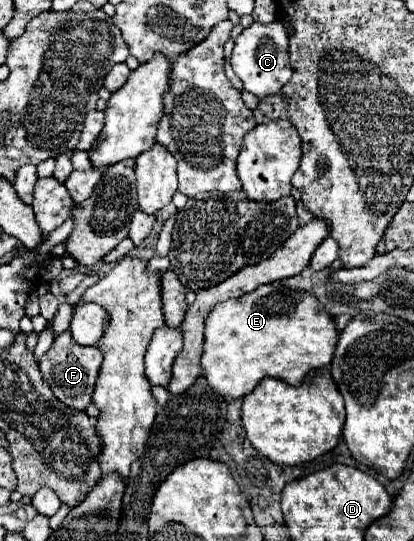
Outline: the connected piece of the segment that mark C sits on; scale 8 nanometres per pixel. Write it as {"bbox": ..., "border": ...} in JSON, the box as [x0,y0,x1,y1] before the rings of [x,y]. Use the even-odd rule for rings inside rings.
{"bbox":[231,22,291,98],"border":[[[271,22],[271,24],[251,24],[237,36],[233,56],[231,56],[231,66],[235,74],[243,80],[243,86],[247,92],[265,98],[269,94],[275,94],[281,90],[283,84],[291,80],[291,66],[289,66],[289,38],[287,30],[281,22]]]}

